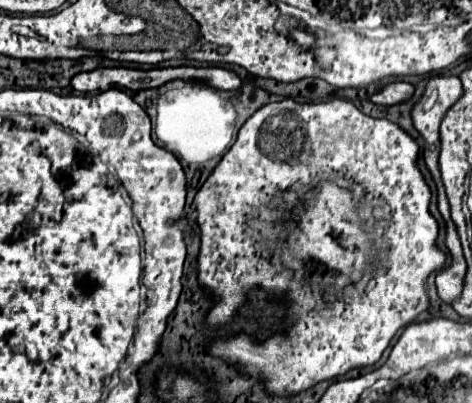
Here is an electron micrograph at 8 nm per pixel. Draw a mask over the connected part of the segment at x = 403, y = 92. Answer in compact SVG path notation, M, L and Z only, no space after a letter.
M391 82L385 88L381 88L379 92L375 92L369 100L373 104L381 104L381 106L393 106L399 102L405 102L407 98L411 98L413 94L413 86L407 82Z

